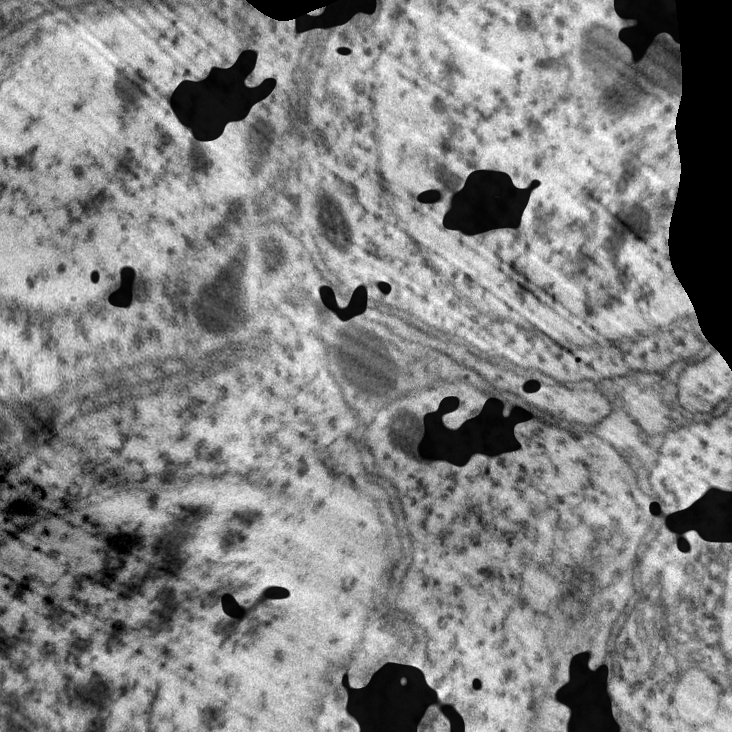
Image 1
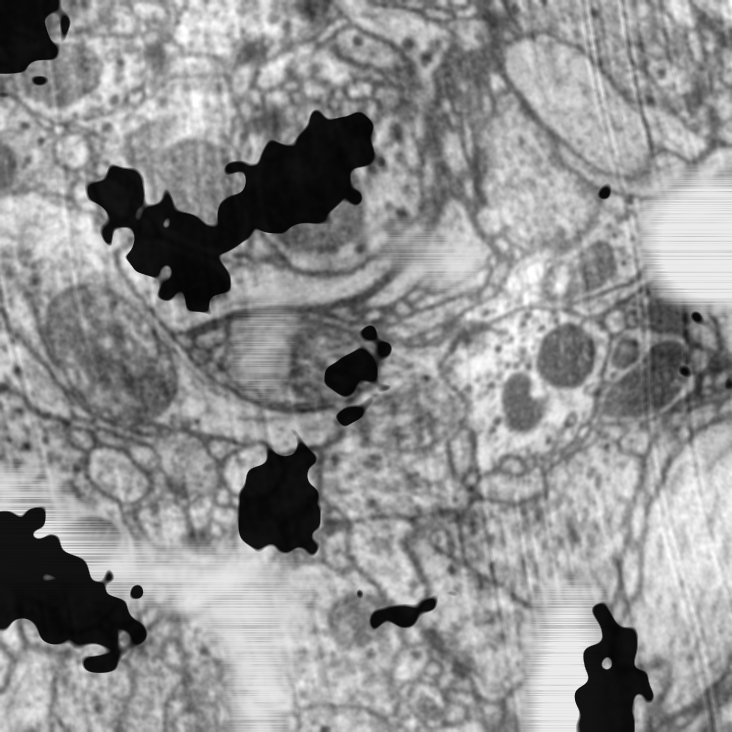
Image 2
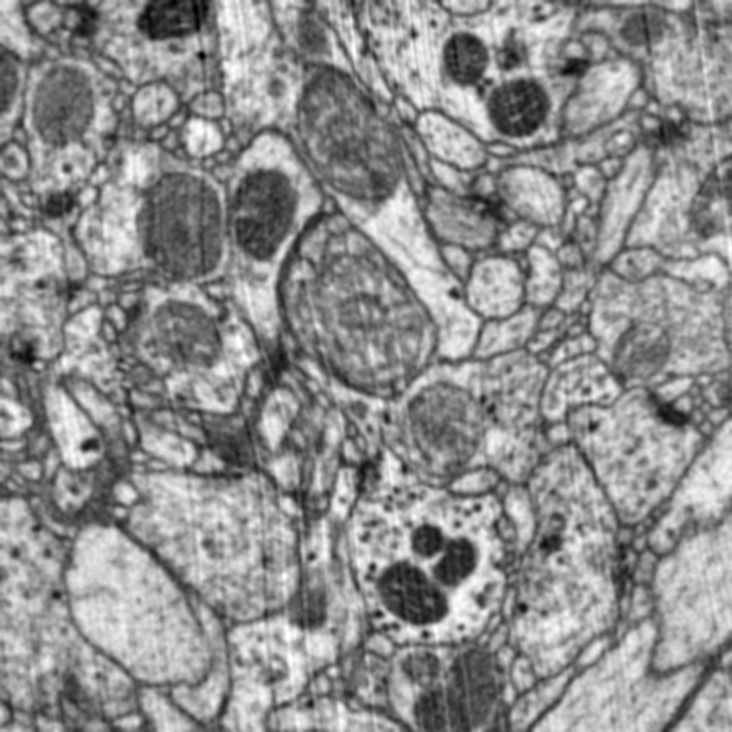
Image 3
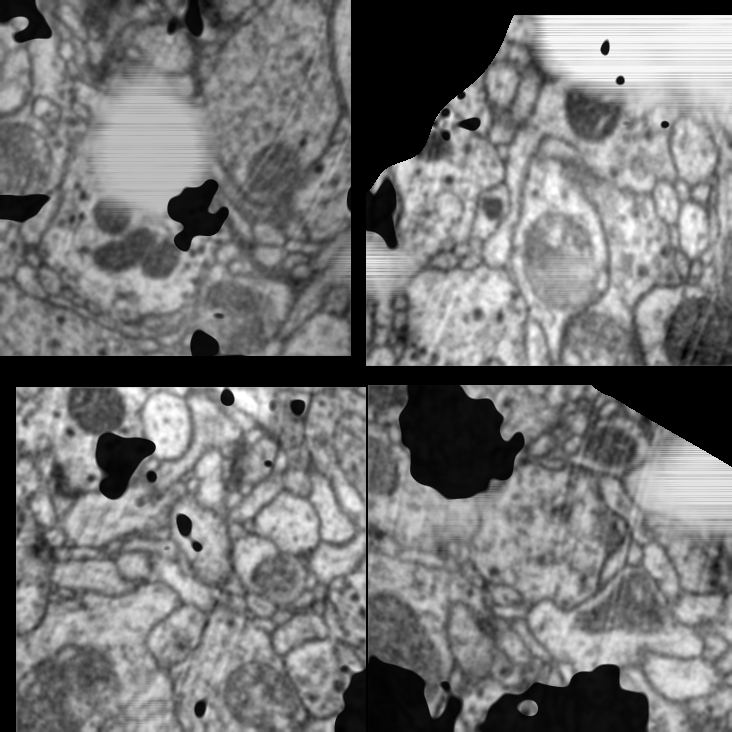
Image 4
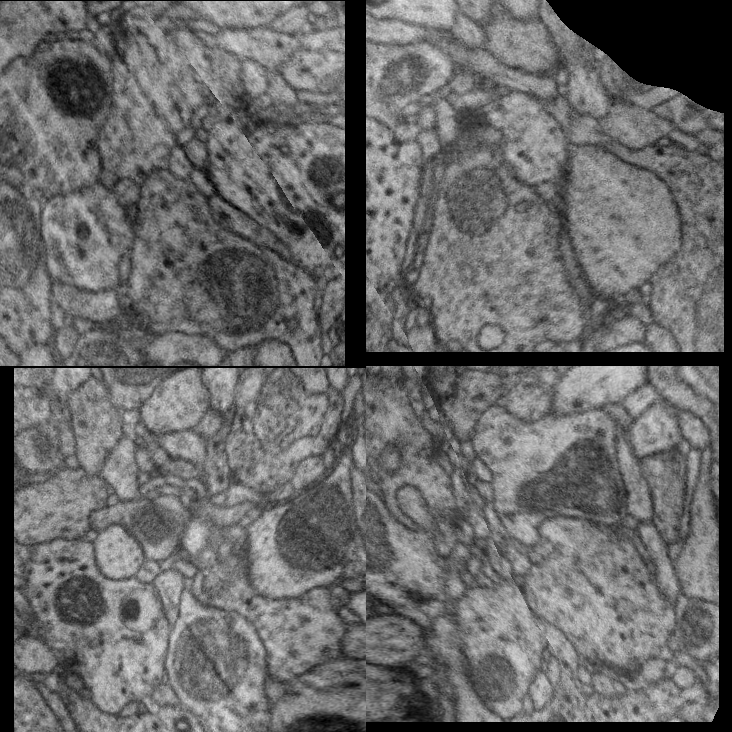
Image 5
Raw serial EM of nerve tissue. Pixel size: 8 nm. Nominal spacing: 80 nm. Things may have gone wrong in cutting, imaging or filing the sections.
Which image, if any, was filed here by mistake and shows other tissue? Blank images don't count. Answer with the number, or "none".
1

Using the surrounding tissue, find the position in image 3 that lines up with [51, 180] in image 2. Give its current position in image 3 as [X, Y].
[194, 72]

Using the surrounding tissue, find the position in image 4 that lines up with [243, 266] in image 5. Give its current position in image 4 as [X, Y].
[22, 181]

